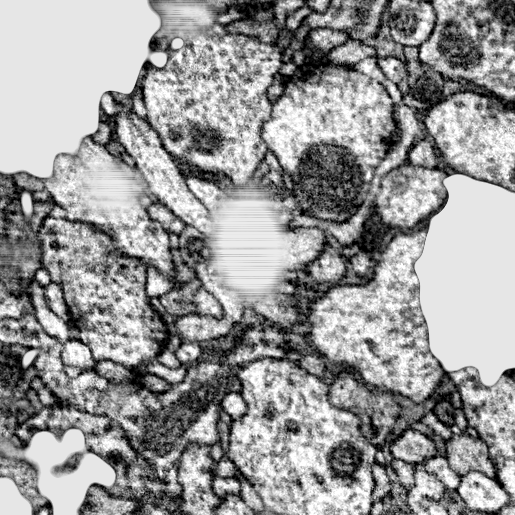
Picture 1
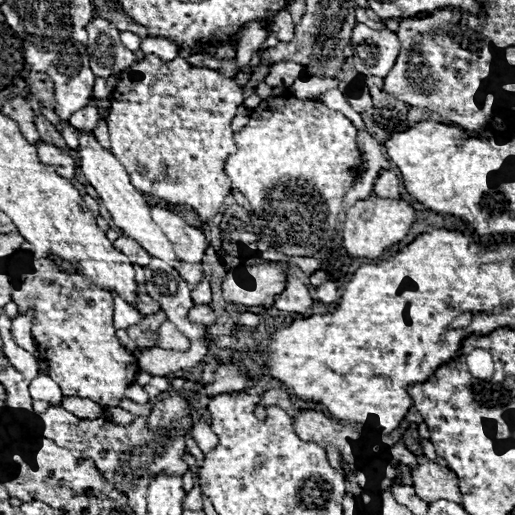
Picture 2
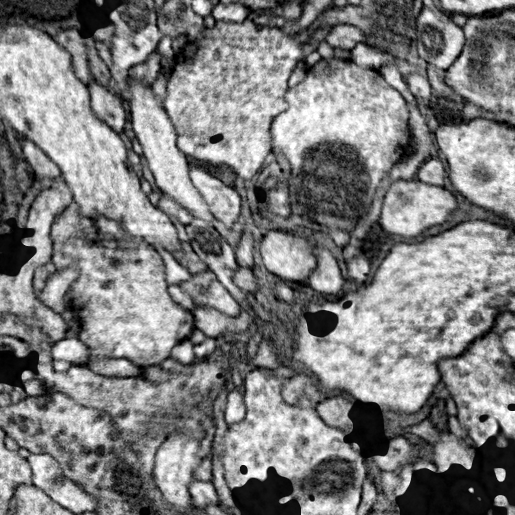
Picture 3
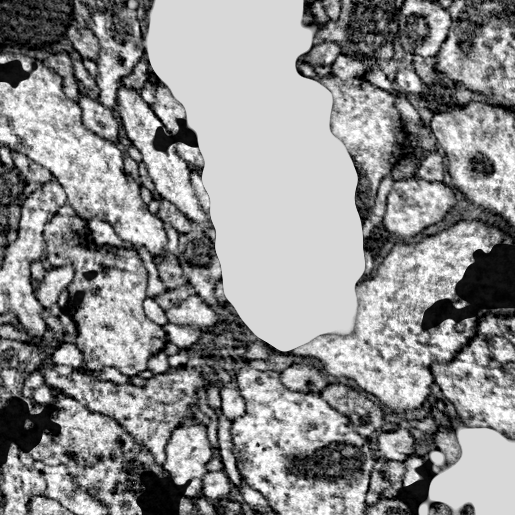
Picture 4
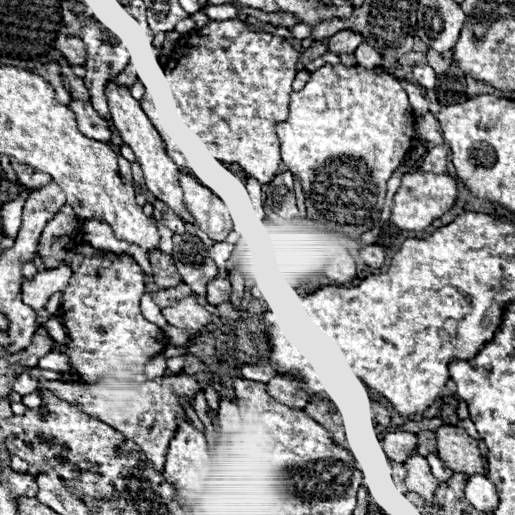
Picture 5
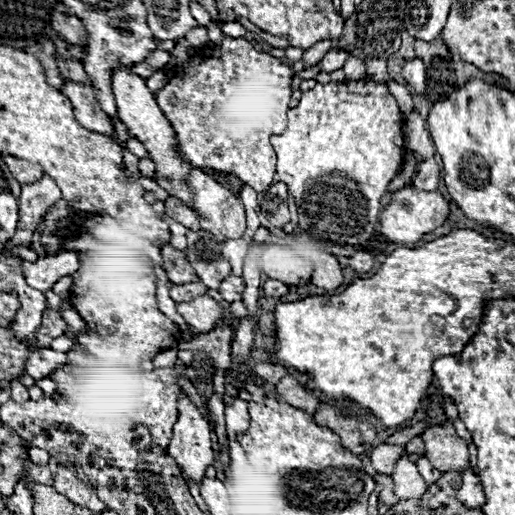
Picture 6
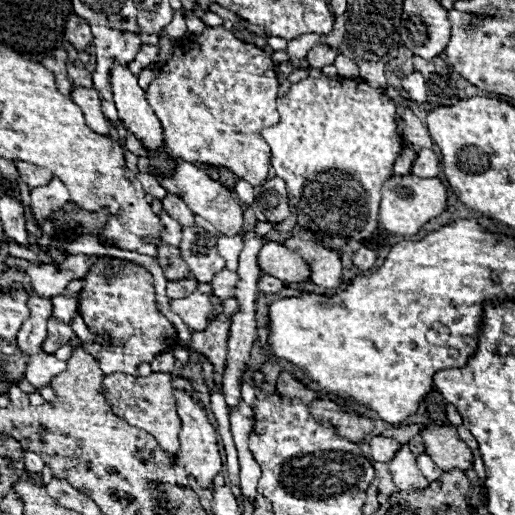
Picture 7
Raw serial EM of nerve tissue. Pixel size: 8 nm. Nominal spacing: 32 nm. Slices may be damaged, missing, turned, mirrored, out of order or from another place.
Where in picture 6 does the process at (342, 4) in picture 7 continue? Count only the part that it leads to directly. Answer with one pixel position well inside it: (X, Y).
(348, 0)

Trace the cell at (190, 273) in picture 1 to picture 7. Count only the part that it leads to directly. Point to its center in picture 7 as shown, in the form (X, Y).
(175, 268)

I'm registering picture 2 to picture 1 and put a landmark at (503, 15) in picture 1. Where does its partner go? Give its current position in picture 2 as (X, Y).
(467, 45)

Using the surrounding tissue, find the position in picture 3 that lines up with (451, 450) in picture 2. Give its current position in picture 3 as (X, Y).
(477, 429)

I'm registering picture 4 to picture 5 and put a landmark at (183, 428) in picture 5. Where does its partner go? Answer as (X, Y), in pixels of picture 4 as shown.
(185, 417)

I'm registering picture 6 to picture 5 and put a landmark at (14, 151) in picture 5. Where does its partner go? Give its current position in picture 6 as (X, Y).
(5, 143)

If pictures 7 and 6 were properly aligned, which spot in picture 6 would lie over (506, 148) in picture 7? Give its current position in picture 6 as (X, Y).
(507, 156)

